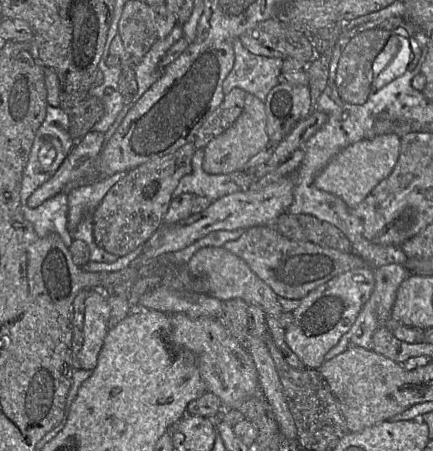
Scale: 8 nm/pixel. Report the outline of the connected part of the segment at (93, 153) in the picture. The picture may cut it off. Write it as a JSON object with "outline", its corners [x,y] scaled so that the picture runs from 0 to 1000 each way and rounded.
{"outline":[[[210,288],[178,313],[132,381],[67,437],[65,457],[85,461],[109,441],[145,426],[157,406],[206,390],[242,324],[240,308],[238,295]]]}

